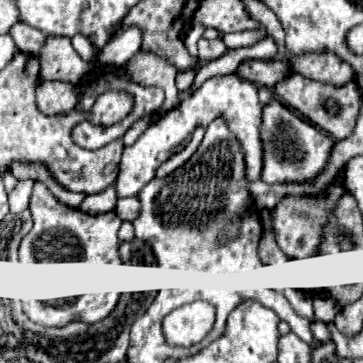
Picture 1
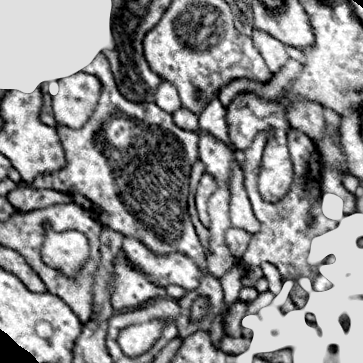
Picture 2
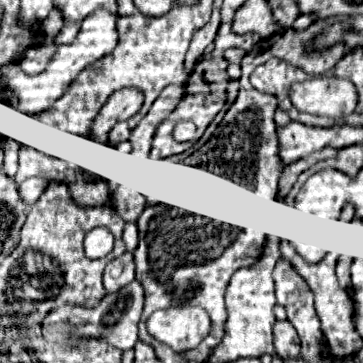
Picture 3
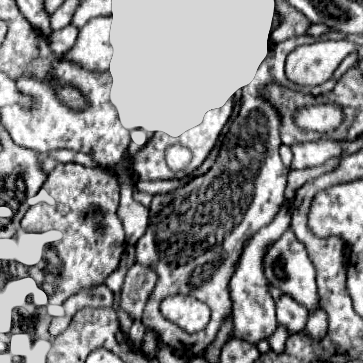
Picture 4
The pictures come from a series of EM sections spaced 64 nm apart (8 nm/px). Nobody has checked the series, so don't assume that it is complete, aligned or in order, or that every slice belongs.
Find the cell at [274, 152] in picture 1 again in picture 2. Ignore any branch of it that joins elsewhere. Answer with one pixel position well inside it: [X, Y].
[131, 290]

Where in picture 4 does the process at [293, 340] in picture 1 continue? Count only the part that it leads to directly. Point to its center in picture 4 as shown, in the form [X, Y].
[290, 315]

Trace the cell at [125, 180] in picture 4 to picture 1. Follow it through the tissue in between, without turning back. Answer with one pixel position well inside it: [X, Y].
[128, 209]

